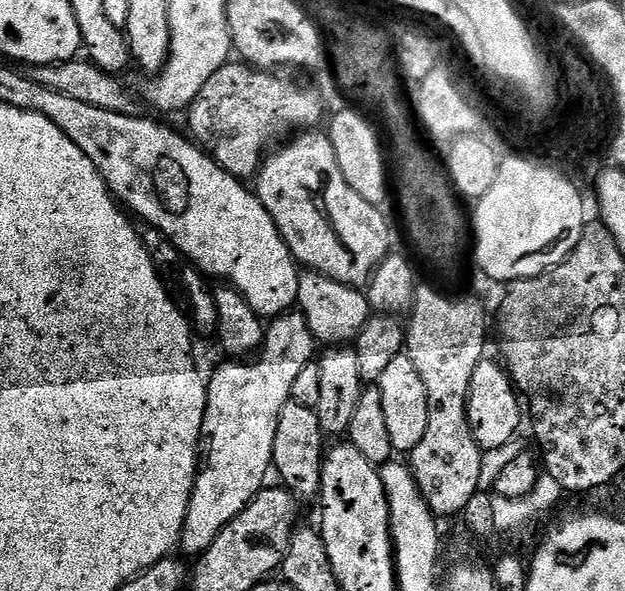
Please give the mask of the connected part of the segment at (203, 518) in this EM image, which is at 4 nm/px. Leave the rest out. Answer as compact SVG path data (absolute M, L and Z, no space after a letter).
M298 312L280 314L270 319L262 343L250 360L227 360L206 379L207 403L205 420L201 424L199 457L193 492L185 516L178 549L187 554L204 554L213 544L215 537L268 485L267 473L272 473L273 440L277 436L277 420L281 408L291 401L293 380L307 366L312 365L317 354L317 343L303 315Z

